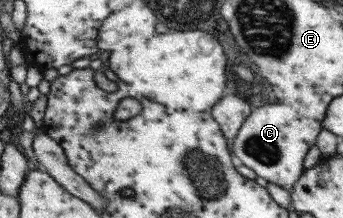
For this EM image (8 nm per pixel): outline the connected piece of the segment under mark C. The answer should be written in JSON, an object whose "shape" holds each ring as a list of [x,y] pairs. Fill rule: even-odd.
{"shape":[[[283,102],[256,108],[245,119],[244,126],[233,143],[233,153],[239,164],[251,168],[269,183],[274,182],[291,192],[303,176],[303,162],[309,150],[316,145],[323,130],[320,120],[303,114],[301,110]]]}

